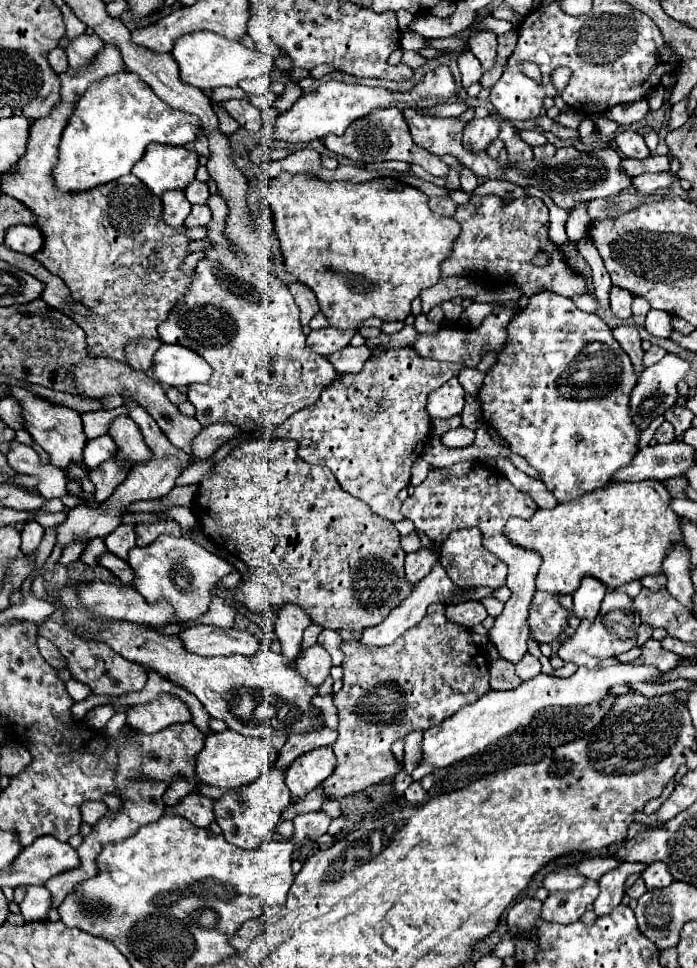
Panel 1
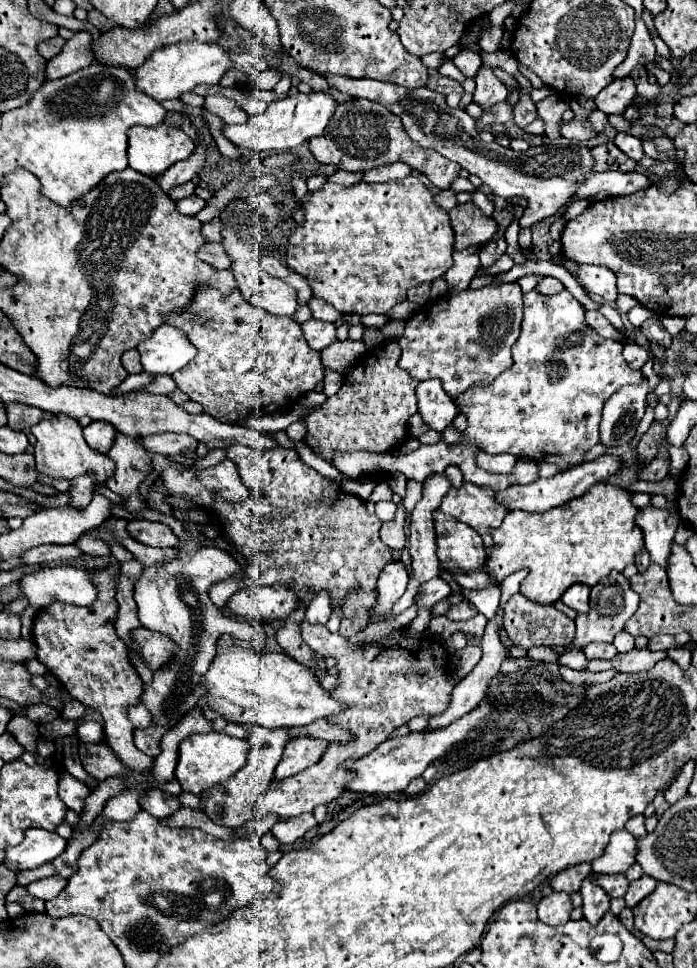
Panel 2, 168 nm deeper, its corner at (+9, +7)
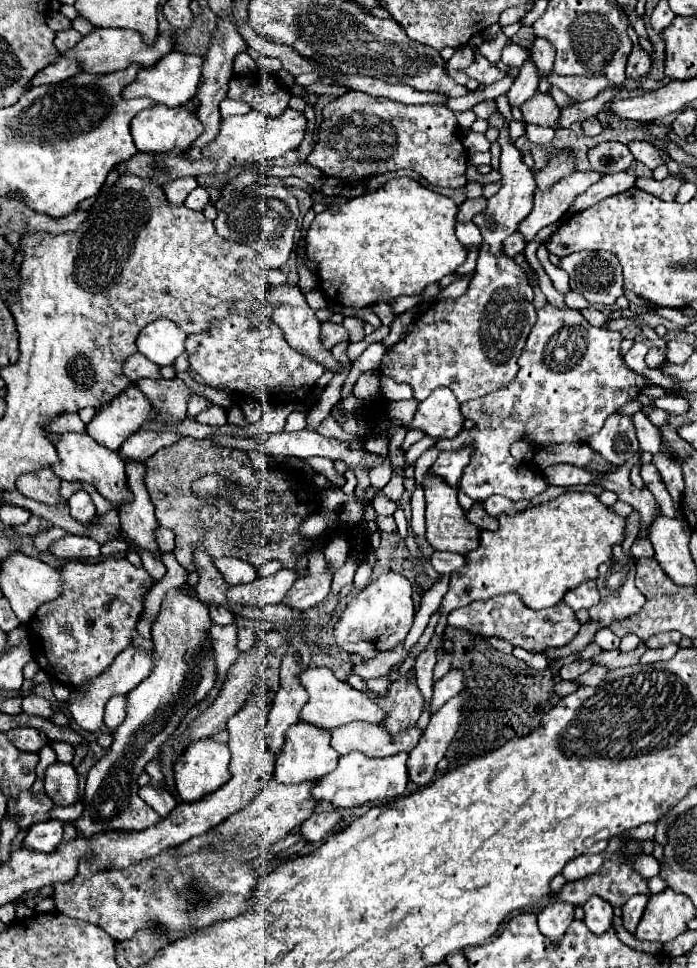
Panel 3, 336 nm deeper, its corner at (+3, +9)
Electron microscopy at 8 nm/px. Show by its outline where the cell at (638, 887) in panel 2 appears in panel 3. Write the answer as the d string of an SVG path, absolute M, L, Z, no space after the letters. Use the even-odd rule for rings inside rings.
M633 895L625 905L623 905L623 927L629 931L629 933L635 933L635 927L645 911L645 905L647 905L647 897L645 895Z

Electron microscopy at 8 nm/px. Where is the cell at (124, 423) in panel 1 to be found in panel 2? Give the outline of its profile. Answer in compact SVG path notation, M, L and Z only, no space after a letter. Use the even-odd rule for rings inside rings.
M117 431L115 443L107 455L115 463L115 473L105 485L113 493L125 497L125 509L129 513L143 511L145 501L139 497L139 485L153 471L153 467L149 453L139 443L139 437L129 437Z

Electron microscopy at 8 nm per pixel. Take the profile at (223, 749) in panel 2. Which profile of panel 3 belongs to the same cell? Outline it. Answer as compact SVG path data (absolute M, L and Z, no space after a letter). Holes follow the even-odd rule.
M213 739L193 741L185 749L185 753L173 765L173 771L175 771L175 787L177 787L179 799L185 801L185 803L199 801L201 797L205 797L205 795L217 791L221 785L225 785L231 779L229 761L231 761L231 753L229 753L227 743L217 743Z

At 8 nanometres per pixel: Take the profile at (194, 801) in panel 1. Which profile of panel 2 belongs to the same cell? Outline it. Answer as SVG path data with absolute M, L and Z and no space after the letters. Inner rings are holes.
M161 789L149 791L143 799L139 799L139 805L141 805L141 809L149 811L153 817L159 817L159 819L167 819L175 811L181 809L179 797L175 797L171 793L165 793Z

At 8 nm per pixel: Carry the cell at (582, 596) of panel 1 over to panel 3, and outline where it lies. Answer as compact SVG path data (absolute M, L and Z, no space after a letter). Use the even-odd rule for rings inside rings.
M583 581L575 589L569 589L569 593L565 593L563 601L575 611L589 609L589 607L597 605L599 603L599 591L597 591L595 581Z

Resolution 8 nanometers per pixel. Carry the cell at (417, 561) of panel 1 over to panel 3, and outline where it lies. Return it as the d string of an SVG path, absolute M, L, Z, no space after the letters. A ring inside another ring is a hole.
M395 571L383 573L373 579L363 591L347 601L347 607L333 629L335 647L339 651L345 651L347 655L359 655L363 661L369 661L383 651L393 651L399 643L405 641L413 625L415 607L411 595L411 581Z

